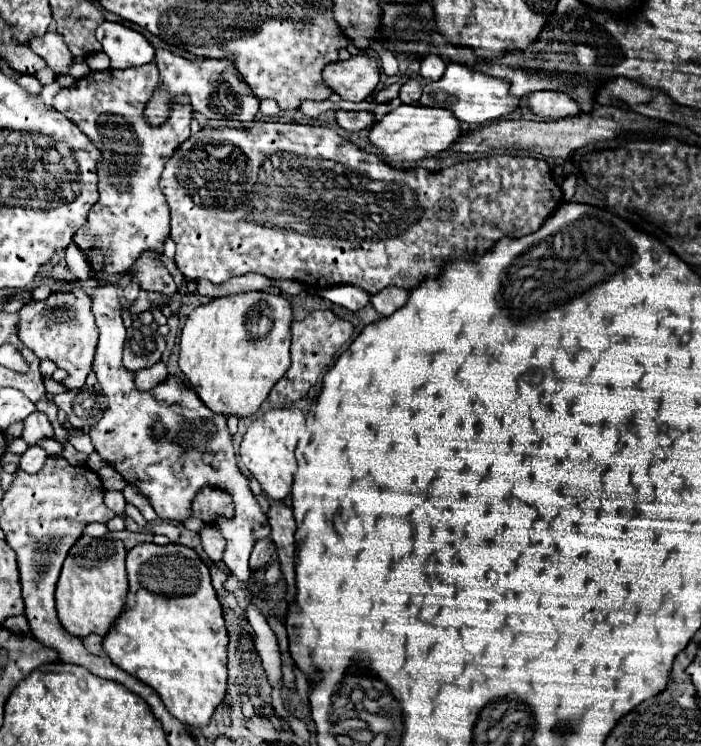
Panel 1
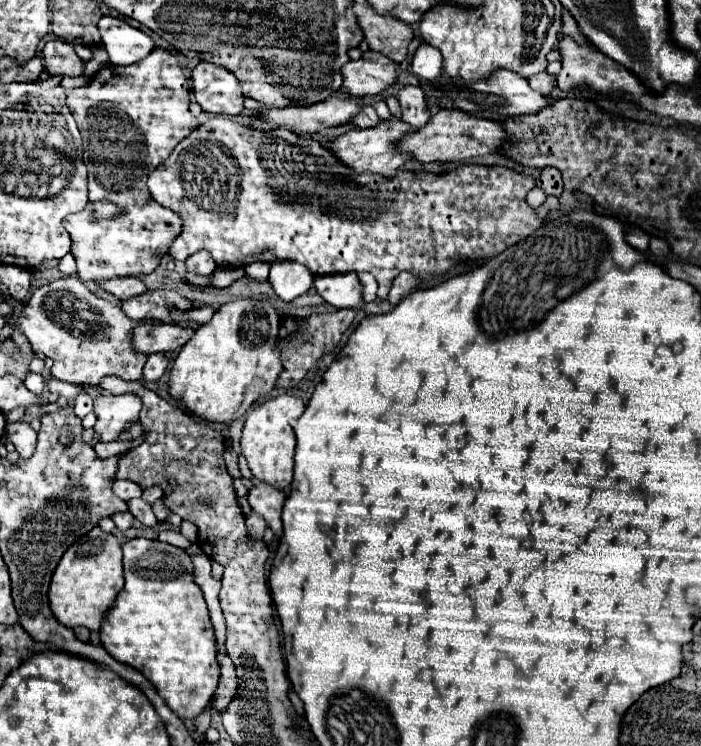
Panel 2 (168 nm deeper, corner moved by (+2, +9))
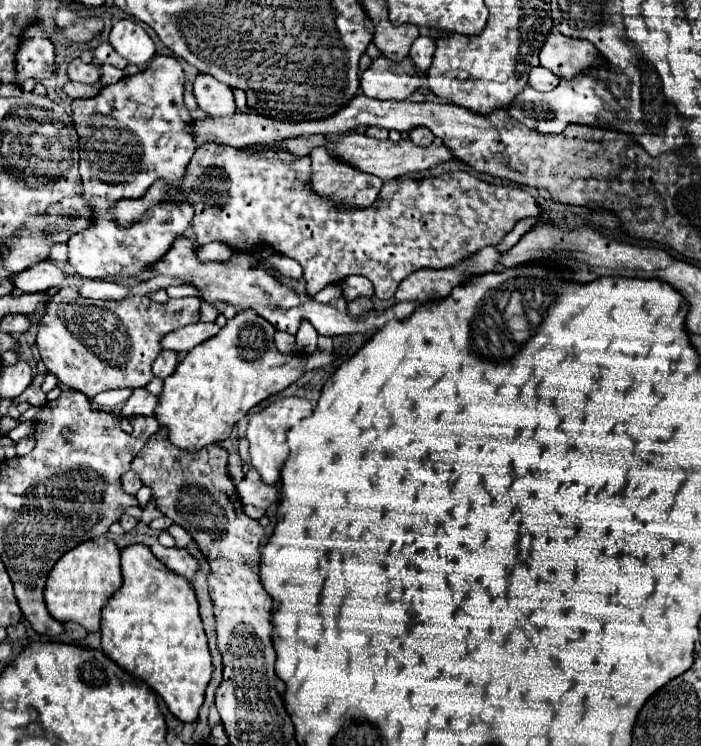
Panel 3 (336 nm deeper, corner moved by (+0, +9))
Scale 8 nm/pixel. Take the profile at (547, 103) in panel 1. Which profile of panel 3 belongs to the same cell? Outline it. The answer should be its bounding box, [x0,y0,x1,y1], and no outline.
[529,66,559,92]

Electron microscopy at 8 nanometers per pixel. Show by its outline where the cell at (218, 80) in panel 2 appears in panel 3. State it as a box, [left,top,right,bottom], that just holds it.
[193,74,235,116]

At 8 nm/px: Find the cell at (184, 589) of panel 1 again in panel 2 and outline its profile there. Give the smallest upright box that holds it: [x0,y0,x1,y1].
[101,538,219,720]

